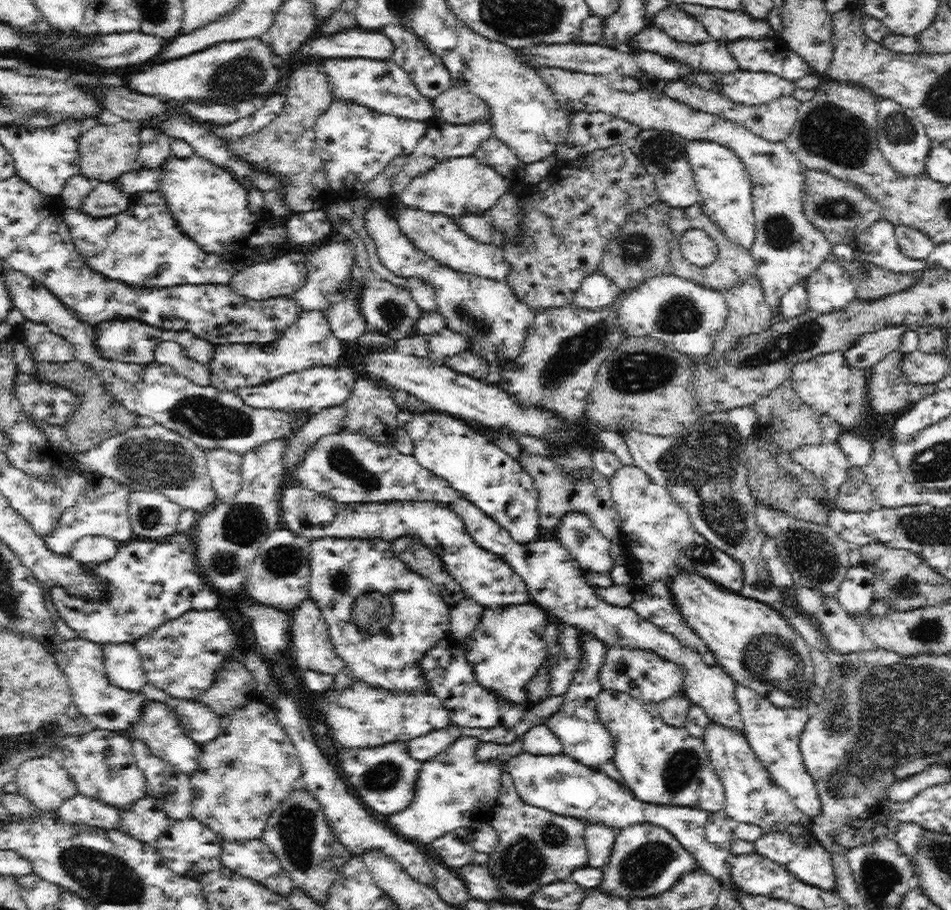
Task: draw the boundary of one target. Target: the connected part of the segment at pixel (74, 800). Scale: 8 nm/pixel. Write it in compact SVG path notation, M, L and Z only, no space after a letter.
M76 794L62 802L62 806L56 810L56 818L63 818L63 822L81 822L84 826L114 830L120 813L116 807L100 800Z

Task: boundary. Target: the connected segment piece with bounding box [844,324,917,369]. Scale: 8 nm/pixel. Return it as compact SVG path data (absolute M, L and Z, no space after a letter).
M886 326L880 330L860 336L858 341L847 348L844 357L848 359L848 367L864 367L870 369L893 350L898 350L903 332L917 330L913 326Z

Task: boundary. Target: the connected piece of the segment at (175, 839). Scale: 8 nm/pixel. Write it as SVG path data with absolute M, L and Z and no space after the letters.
M192 817L184 820L173 820L168 830L164 831L154 844L160 852L165 866L176 875L198 880L200 876L207 874L214 868L221 868L221 850L223 839L216 832L208 829L200 821Z

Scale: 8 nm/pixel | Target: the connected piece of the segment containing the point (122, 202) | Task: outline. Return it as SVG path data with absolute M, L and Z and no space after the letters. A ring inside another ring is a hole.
M100 181L83 200L80 211L94 219L99 219L121 213L128 206L130 206L130 198L126 193L120 193L116 181Z

